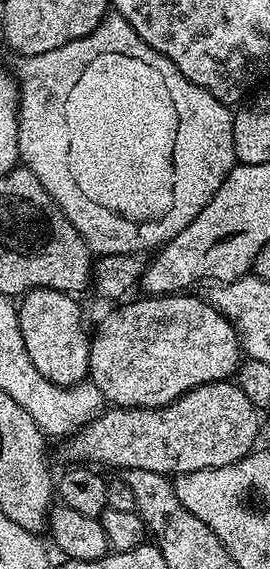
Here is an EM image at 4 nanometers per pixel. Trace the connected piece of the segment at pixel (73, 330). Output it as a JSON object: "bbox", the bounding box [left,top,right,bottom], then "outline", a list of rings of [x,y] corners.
{"bbox":[17,288,91,388],"outline":[[[35,288],[26,293],[17,304],[21,334],[25,338],[25,350],[29,350],[29,358],[33,362],[33,366],[37,366],[37,370],[45,378],[49,378],[49,382],[59,384],[62,388],[84,383],[88,379],[87,363],[89,362],[91,341],[89,332],[83,329],[83,312],[75,300],[78,299],[70,292],[62,292],[52,288]]]}

